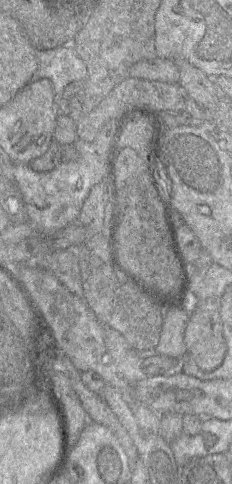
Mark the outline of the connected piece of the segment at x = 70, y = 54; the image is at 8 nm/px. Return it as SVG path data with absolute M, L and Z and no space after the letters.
M74 39L69 46L37 51L37 59L38 68L31 81L49 79L55 93L55 104L69 83L87 78L87 67L74 49Z

